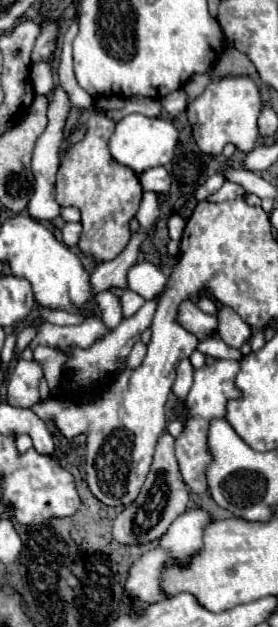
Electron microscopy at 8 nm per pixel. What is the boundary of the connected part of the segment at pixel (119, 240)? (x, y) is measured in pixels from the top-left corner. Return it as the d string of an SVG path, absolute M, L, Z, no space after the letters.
M85 111L85 121L85 139L69 149L67 157L61 161L61 167L57 171L55 197L61 207L73 205L81 211L81 251L91 255L95 261L111 261L129 243L129 221L135 217L139 209L143 189L139 185L137 175L131 169L119 165L109 153L109 139L115 129L115 123L109 117L91 111Z

